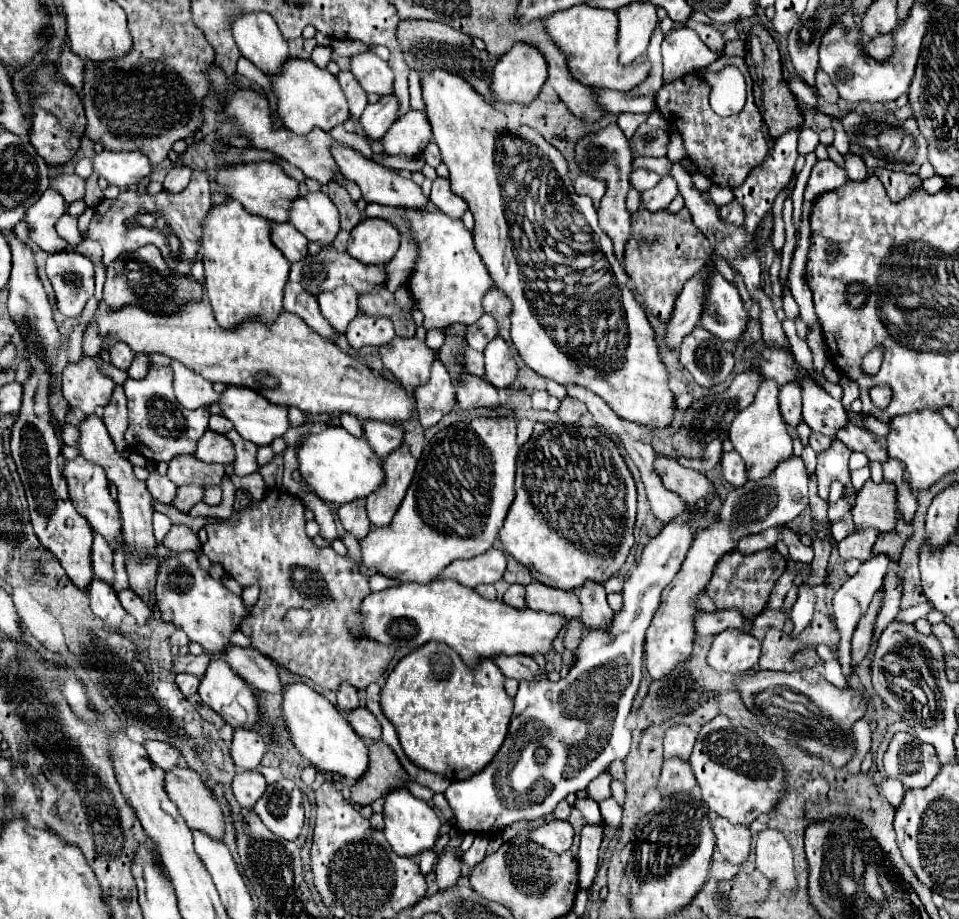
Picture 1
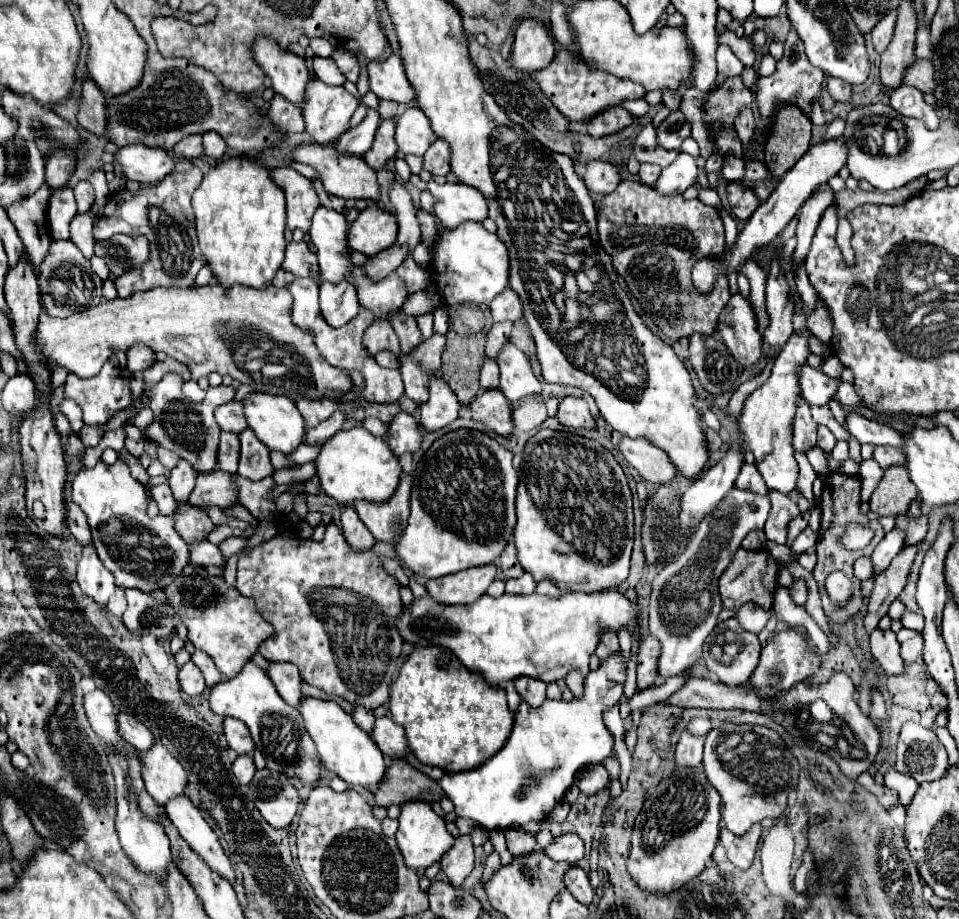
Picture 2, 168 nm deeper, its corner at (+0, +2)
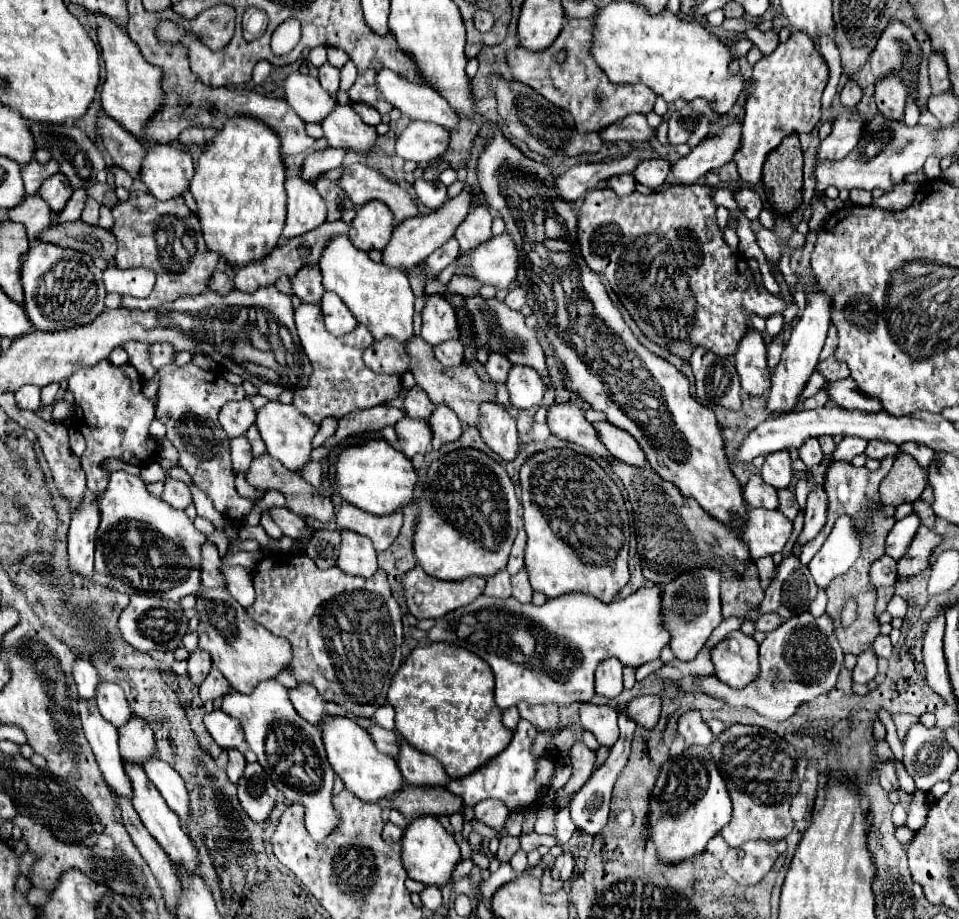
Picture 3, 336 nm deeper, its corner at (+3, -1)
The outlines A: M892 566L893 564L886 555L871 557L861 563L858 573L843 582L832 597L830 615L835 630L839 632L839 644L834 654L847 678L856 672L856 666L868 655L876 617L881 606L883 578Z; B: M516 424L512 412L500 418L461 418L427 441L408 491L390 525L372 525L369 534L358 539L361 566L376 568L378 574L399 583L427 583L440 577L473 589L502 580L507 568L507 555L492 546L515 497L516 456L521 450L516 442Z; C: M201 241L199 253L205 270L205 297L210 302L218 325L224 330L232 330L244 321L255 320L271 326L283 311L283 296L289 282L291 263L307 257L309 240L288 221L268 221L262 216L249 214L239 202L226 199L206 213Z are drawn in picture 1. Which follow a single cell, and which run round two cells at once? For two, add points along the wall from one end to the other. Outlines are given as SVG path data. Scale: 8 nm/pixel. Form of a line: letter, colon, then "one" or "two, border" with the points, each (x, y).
A: two, border (880, 593), (869, 603), (853, 630), (850, 641), (851, 673)
B: two, border (491, 547), (472, 557), (458, 558), (452, 561), (439, 576)
C: two, border (270, 221), (269, 236), (271, 241), (290, 263)

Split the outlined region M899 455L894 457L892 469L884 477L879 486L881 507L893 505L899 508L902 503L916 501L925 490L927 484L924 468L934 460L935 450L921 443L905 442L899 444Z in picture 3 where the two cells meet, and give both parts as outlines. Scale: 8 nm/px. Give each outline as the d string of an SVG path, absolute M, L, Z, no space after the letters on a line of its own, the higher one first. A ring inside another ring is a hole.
M905 442L899 444L899 452L911 455L917 464L925 468L934 460L935 450L921 443Z
M899 453L894 457L892 469L879 486L881 507L893 505L899 508L902 503L916 501L927 484L924 468L920 467L911 455Z

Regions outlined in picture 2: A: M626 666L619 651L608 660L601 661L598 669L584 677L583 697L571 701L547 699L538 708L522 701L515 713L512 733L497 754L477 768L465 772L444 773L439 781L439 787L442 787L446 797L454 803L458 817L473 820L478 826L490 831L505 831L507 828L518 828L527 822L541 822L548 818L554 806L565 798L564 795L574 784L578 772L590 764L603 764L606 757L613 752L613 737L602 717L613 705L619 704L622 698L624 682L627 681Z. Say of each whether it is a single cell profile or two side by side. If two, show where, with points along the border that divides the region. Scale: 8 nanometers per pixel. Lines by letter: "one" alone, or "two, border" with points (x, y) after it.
A: one

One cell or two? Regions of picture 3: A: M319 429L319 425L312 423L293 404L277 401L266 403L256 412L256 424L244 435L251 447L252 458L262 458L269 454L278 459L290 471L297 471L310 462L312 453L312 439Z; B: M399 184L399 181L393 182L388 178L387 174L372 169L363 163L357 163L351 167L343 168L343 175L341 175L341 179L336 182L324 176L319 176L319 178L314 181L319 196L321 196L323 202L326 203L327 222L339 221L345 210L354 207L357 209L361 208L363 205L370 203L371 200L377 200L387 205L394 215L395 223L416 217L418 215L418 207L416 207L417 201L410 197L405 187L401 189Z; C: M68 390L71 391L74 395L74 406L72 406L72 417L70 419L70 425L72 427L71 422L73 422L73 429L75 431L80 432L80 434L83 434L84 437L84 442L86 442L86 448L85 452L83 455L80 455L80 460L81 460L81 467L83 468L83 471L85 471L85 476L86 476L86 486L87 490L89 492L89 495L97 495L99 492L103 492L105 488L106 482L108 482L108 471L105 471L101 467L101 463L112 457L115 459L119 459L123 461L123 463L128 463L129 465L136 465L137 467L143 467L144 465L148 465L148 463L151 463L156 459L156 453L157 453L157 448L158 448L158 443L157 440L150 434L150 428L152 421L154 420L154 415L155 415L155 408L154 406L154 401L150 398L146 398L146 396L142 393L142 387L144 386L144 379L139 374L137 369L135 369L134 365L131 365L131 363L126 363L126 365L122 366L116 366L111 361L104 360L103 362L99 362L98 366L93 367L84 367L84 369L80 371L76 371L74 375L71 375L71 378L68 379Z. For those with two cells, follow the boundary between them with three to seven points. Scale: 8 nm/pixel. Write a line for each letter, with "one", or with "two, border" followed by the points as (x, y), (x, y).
A: two, border (256, 424), (256, 429), (264, 442), (266, 453)
B: two, border (336, 181), (339, 189), (355, 206)
C: one

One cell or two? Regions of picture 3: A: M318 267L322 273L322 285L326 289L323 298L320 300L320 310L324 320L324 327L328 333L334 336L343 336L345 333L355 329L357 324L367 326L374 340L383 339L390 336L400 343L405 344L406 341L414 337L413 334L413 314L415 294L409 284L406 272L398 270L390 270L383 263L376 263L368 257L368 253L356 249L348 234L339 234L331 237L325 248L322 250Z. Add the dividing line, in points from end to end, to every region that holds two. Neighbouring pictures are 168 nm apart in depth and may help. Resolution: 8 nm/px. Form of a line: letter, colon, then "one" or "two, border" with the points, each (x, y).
A: two, border (326, 292), (334, 292), (350, 310), (358, 323)

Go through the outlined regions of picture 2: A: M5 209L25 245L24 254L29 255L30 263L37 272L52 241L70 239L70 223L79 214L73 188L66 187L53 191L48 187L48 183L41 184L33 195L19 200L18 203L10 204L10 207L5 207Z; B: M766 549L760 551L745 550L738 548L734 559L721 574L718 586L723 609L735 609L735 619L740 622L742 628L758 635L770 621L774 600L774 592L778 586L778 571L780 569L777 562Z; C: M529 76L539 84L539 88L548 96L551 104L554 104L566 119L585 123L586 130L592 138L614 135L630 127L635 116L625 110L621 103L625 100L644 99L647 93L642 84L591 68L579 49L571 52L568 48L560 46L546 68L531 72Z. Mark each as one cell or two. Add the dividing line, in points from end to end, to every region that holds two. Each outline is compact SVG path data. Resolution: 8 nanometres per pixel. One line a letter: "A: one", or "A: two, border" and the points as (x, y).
A: two, border (52, 190), (46, 202), (46, 222), (52, 240)
B: two, border (735, 609), (744, 603), (753, 602), (770, 611)
C: two, border (620, 105), (607, 107), (585, 123)

